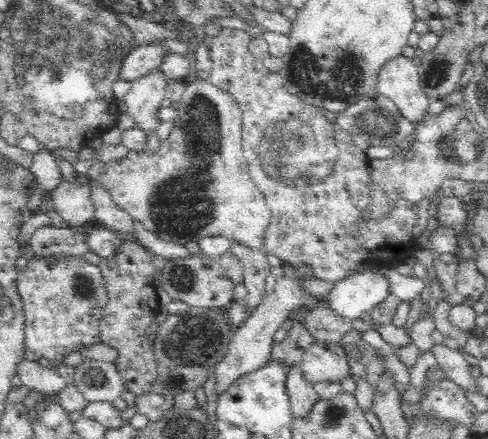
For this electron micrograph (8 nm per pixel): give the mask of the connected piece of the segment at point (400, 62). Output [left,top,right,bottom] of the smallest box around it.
[376,55,431,125]

